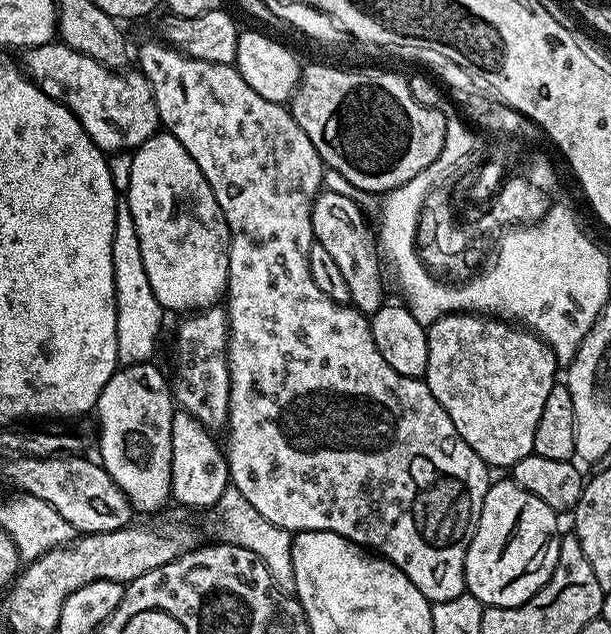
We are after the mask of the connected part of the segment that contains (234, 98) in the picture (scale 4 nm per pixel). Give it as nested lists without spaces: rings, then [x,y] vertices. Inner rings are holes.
[[[164,41],[156,42],[145,43],[138,51],[136,48],[135,63],[136,59],[138,63],[136,63],[136,66],[151,85],[157,112],[161,118],[161,127],[168,134],[176,137],[179,145],[183,145],[183,149],[187,149],[187,153],[195,161],[195,165],[199,165],[203,177],[207,177],[207,185],[211,185],[211,193],[215,193],[215,201],[219,201],[219,209],[223,209],[223,217],[229,226],[229,282],[227,284],[227,300],[229,299],[229,303],[227,302],[227,310],[229,312],[229,350],[227,352],[229,357],[229,422],[227,424],[229,447],[227,443],[227,458],[229,460],[230,484],[235,489],[239,489],[239,493],[243,493],[243,497],[247,497],[247,501],[251,501],[251,505],[255,505],[255,510],[258,513],[263,513],[263,517],[267,517],[267,521],[271,521],[271,525],[279,525],[290,533],[299,531],[330,531],[331,533],[339,533],[343,537],[350,539],[352,543],[357,543],[361,547],[380,555],[381,558],[390,559],[400,571],[407,573],[411,585],[415,585],[415,589],[419,589],[419,593],[423,593],[423,597],[427,597],[430,604],[451,601],[455,597],[466,594],[465,558],[467,557],[467,549],[471,545],[471,537],[477,528],[479,513],[483,509],[483,497],[487,497],[487,489],[491,482],[491,476],[489,476],[491,474],[490,468],[478,457],[475,449],[471,449],[471,445],[467,445],[467,441],[463,441],[463,437],[459,437],[459,429],[455,429],[455,425],[451,421],[451,417],[447,417],[443,405],[439,405],[439,401],[435,401],[435,397],[431,393],[429,386],[425,384],[424,378],[412,379],[406,375],[395,373],[395,369],[391,369],[391,365],[387,365],[387,361],[383,361],[383,353],[379,353],[379,349],[375,345],[375,337],[371,333],[370,320],[362,312],[358,311],[356,307],[327,297],[323,293],[323,289],[319,289],[319,285],[315,285],[315,281],[311,277],[311,269],[307,265],[307,253],[311,249],[313,242],[315,242],[313,226],[311,225],[311,209],[317,196],[323,190],[321,182],[324,181],[325,175],[327,176],[327,168],[322,163],[315,145],[311,145],[311,137],[307,137],[307,133],[303,133],[303,129],[299,129],[299,125],[293,120],[293,112],[288,106],[275,101],[267,101],[267,97],[259,97],[259,93],[255,93],[255,89],[251,89],[247,85],[247,81],[243,81],[243,77],[237,72],[236,66],[215,65],[211,61],[188,59],[183,52],[177,51],[174,47],[169,46],[168,43]]]

